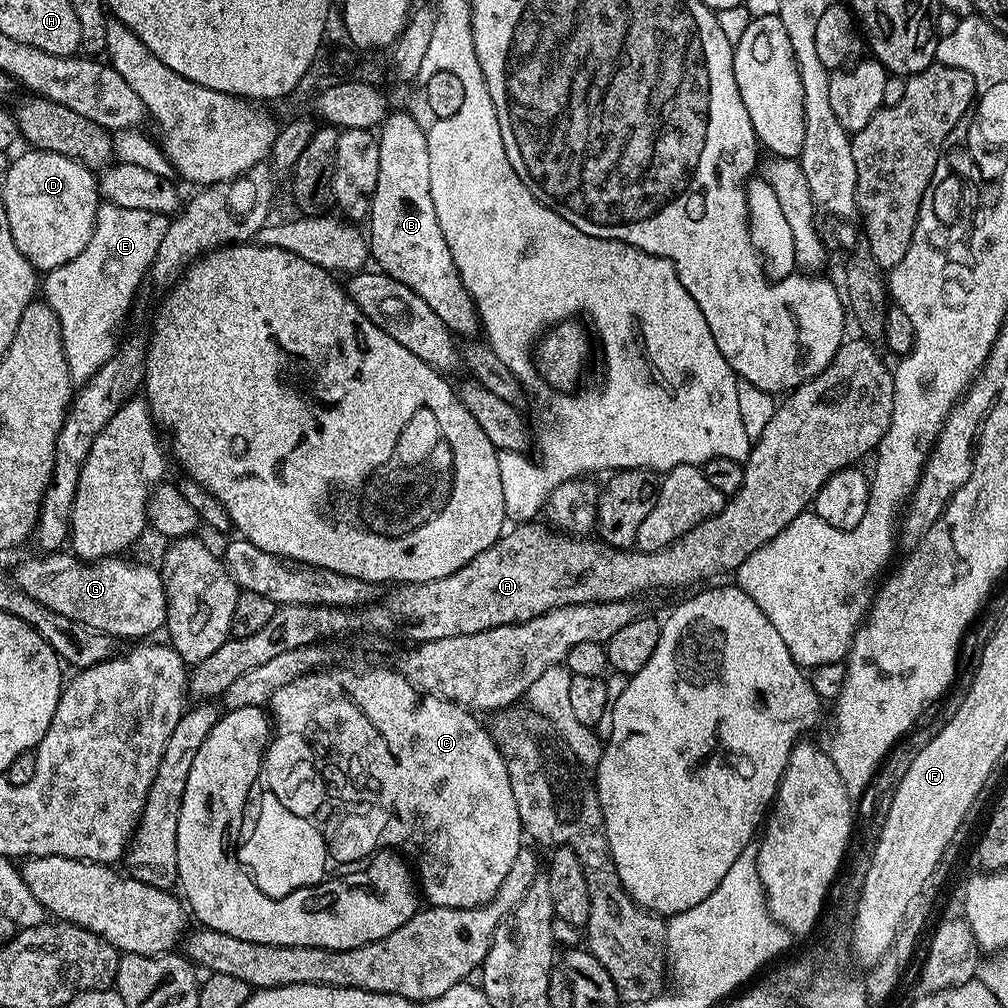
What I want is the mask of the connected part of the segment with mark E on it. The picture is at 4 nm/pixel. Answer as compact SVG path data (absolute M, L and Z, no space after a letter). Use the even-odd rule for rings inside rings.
M107 202L101 203L96 212L96 223L92 237L86 244L85 249L72 261L68 261L64 265L58 266L56 269L48 270L43 277L42 296L48 307L54 310L54 314L60 323L60 329L62 330L62 346L64 347L64 353L66 354L66 366L70 370L70 378L72 379L73 385L84 385L84 383L86 383L105 362L111 359L113 353L117 351L118 341L116 342L116 335L119 334L120 327L123 326L124 319L128 316L128 306L131 304L132 298L140 284L140 279L142 279L143 276L146 276L146 273L152 267L152 260L155 258L155 255L158 254L158 246L162 241L165 227L165 217L158 213L150 213L140 209L123 209L122 206L116 206Z

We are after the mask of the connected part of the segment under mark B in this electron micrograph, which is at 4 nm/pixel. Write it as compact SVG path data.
M395 112L385 116L383 124L378 128L378 182L374 186L372 206L366 217L366 237L371 259L374 264L376 260L375 267L379 271L397 279L414 294L418 294L451 333L460 338L475 337L481 331L480 316L476 313L476 304L460 281L450 246L446 246L446 238L442 234L442 226L438 226L438 214L429 194L428 141L425 129L420 129L414 117L404 112Z

